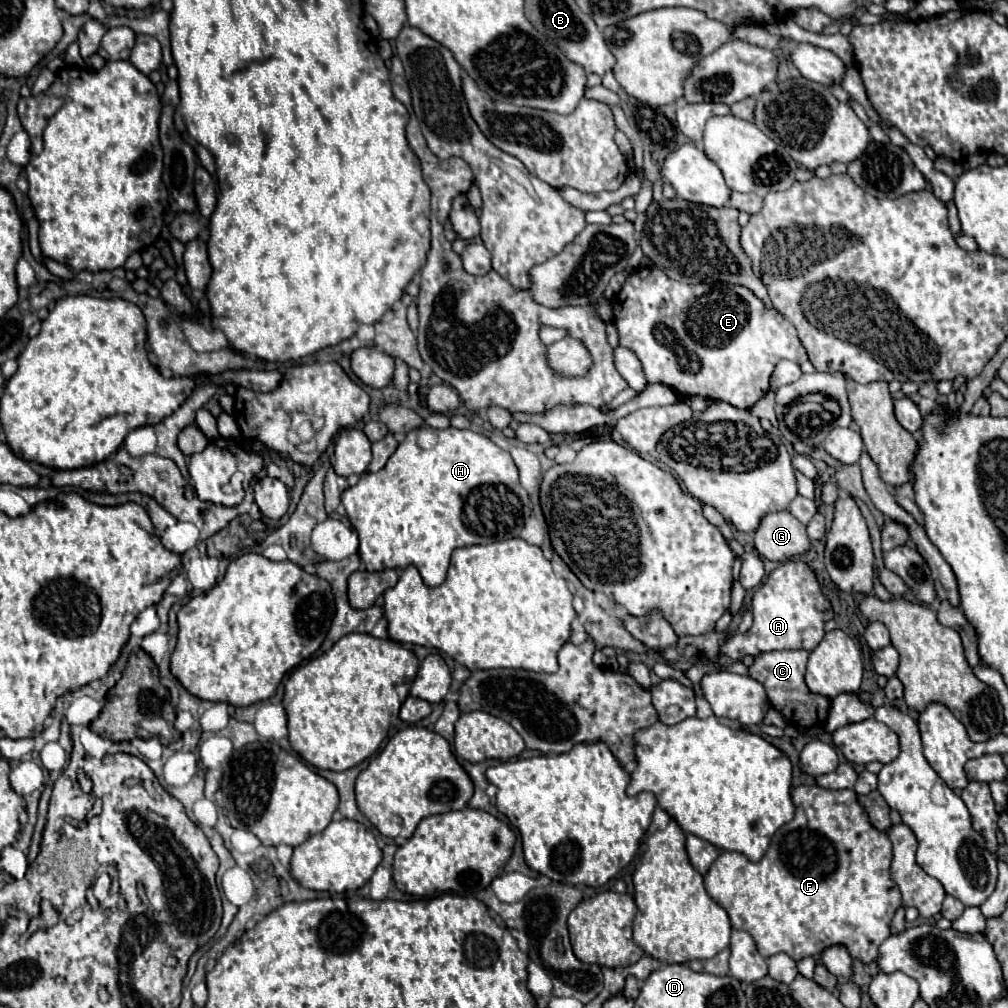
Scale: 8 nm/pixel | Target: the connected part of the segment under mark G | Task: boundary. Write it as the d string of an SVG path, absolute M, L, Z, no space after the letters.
M789 511L769 513L755 531L755 549L769 561L785 563L791 557L803 555L811 549L811 539L805 525Z

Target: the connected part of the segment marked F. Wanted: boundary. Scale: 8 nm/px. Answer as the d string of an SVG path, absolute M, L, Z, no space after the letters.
M801 785L793 789L791 799L795 817L773 835L761 861L753 863L741 853L721 851L705 875L709 897L727 911L733 929L743 929L755 939L765 959L775 953L787 953L791 959L801 961L831 945L845 945L853 959L861 963L875 961L879 945L891 935L889 923L901 907L901 893L889 875L893 859L891 841L869 823L851 789L829 791L819 785Z

